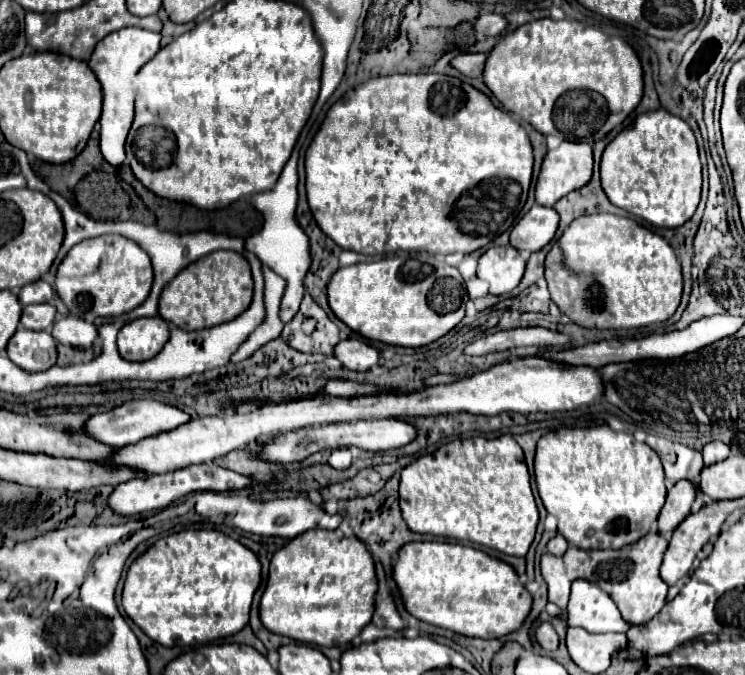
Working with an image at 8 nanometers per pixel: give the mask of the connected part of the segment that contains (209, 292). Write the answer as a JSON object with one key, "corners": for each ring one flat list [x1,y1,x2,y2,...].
{"corners":[[214,251,196,263,190,263,176,279,172,279,162,295,158,305,158,315,184,331,208,329,236,319,252,301,254,279,250,273,250,263,244,255,234,251]]}

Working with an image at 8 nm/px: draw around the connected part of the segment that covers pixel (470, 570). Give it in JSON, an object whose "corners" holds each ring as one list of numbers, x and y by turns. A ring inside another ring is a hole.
{"corners":[[432,541,432,543,408,543,400,549,398,553,398,563,394,565,394,579,398,583,398,589,404,597,404,605,408,609,410,615,414,615,416,619,420,621,426,621,430,625,436,625,436,627,444,627,444,629,450,629,454,633,460,633,460,635,466,635,466,637,478,637,478,639,500,639,504,635,510,635,514,631,518,631,524,621,528,619,530,611,532,611,532,595,526,591,526,587,520,583,518,579,518,573,514,571,512,565,500,561,500,559,492,559,490,555,486,555,484,551,478,551,478,549,464,545,461,543,449,543,441,541]]}

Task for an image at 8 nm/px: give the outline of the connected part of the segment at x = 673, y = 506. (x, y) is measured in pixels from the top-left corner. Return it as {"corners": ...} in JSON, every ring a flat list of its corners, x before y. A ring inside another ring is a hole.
{"corners":[[682,479,668,491,666,505,660,511,658,517,658,531,664,537,670,537,672,531,682,523,682,519,690,513,690,507,696,499,696,485,688,479]]}

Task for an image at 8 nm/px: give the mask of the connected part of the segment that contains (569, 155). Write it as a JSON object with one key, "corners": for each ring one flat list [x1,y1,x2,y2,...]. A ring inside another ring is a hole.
{"corners":[[564,141,564,143,560,143,560,147,550,149,544,157,542,171,540,171,540,177,536,183,536,203,554,205,564,195,568,195,576,189,582,189,592,179,592,167,594,167,592,155,591,145,584,141,572,141,572,143]]}

